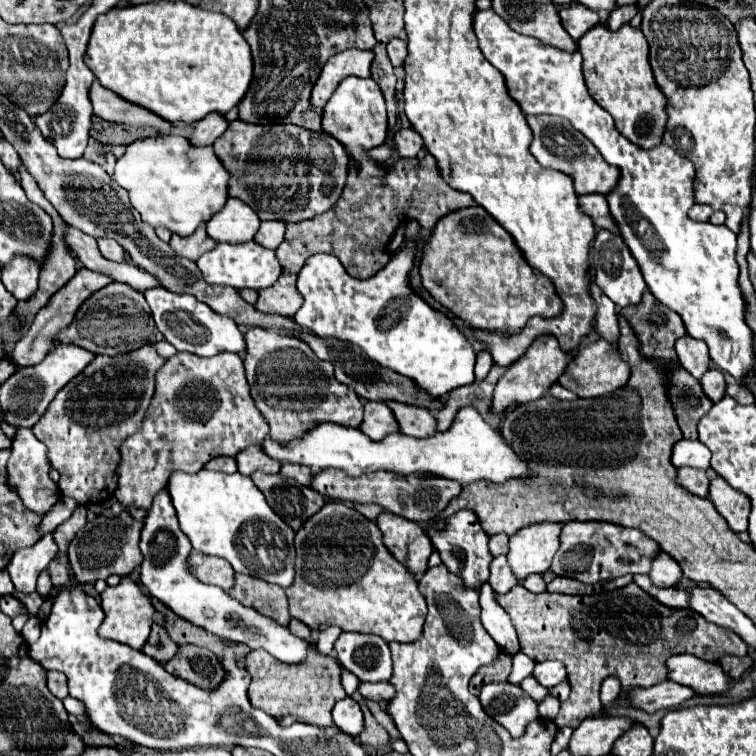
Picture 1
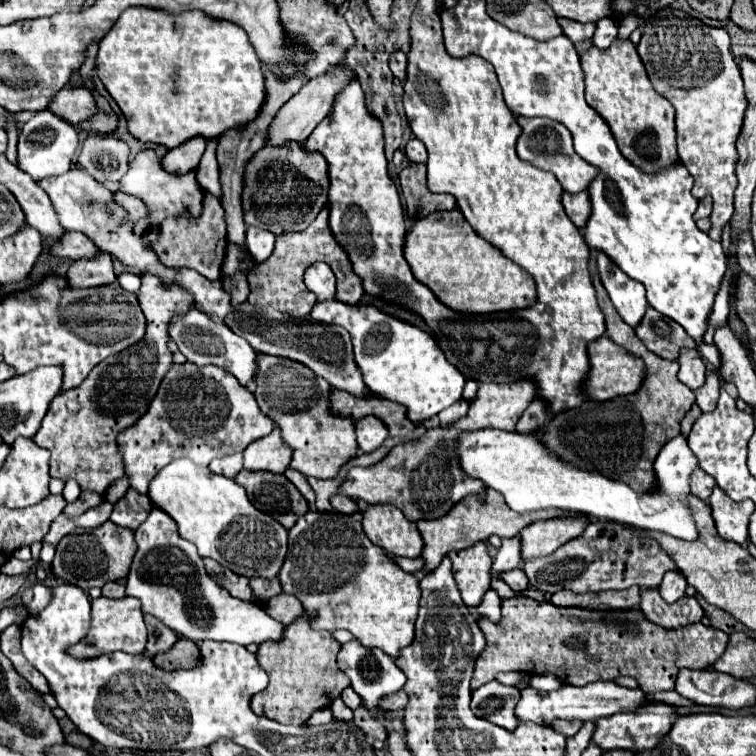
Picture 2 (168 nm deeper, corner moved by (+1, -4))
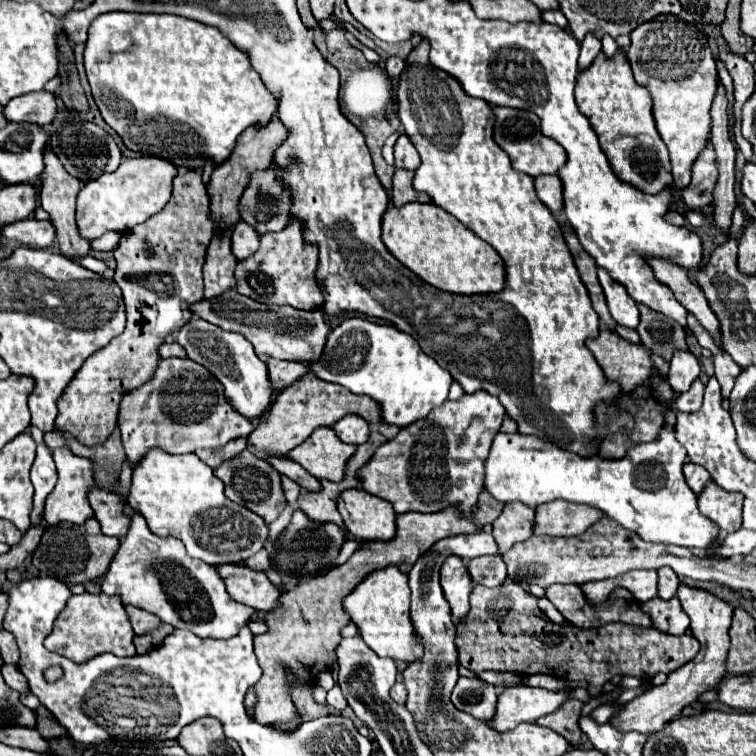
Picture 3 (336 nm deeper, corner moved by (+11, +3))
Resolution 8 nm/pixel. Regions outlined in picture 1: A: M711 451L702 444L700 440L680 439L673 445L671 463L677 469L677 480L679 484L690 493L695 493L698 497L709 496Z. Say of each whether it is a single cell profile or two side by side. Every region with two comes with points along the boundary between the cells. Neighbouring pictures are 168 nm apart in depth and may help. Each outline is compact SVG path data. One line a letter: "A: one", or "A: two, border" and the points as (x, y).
A: two, border (677, 470), (687, 465), (705, 469), (708, 472)

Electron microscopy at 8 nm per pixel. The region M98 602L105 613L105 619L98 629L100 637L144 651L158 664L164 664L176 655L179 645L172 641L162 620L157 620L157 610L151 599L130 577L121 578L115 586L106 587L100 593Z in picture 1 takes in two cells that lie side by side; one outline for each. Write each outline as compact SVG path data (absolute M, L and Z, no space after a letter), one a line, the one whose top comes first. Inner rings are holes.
M126 576L115 586L108 586L99 595L99 604L105 613L105 619L98 629L98 635L103 639L118 641L129 645L132 649L141 650L150 635L152 624L157 621L157 610L151 599L135 583Z
M157 620L152 624L150 635L141 651L150 654L158 664L164 664L176 655L177 649L179 645L172 641L162 620Z

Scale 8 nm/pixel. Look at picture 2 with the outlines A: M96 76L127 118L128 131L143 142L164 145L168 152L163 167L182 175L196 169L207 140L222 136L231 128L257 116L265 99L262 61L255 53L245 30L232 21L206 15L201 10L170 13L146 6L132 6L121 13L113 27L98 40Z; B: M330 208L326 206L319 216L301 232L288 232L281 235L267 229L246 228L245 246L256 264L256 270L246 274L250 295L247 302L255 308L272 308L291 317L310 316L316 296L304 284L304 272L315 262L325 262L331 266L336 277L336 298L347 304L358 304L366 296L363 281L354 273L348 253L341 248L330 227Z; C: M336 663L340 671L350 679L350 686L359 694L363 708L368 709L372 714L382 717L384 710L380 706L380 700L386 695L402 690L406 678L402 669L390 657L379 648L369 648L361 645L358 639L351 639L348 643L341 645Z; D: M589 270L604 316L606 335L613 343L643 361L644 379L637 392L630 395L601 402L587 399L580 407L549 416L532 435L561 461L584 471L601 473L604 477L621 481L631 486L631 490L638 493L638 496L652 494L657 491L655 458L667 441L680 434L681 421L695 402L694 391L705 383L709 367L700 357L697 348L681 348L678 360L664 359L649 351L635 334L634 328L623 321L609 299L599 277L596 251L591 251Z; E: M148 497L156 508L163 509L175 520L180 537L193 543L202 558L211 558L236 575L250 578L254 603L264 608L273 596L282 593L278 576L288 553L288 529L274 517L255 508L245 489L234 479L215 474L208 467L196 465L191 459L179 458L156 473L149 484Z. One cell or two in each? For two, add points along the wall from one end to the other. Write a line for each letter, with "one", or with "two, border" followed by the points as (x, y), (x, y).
A: two, border (206, 140), (201, 135), (192, 136), (169, 150)
B: two, border (276, 236), (272, 251), (258, 264)
C: one
D: two, border (678, 360), (677, 377), (693, 392)
E: two, border (250, 578), (252, 576), (263, 576), (268, 579), (271, 577), (277, 578)

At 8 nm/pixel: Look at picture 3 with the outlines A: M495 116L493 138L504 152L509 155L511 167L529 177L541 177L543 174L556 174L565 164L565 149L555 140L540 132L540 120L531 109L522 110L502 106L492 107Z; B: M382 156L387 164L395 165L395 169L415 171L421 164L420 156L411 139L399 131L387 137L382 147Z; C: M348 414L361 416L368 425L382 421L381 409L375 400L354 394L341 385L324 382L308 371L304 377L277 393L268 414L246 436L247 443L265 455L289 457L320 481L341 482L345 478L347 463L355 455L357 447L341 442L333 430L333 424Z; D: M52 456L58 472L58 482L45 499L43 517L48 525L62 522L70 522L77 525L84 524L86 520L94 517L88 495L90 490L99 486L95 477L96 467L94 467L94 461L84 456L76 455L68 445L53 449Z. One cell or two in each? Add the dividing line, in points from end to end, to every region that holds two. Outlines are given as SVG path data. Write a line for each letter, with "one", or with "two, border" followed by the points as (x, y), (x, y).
A: one
B: two, border (400, 134), (393, 145), (394, 164)
C: two, border (332, 427), (317, 427), (287, 455)
D: one

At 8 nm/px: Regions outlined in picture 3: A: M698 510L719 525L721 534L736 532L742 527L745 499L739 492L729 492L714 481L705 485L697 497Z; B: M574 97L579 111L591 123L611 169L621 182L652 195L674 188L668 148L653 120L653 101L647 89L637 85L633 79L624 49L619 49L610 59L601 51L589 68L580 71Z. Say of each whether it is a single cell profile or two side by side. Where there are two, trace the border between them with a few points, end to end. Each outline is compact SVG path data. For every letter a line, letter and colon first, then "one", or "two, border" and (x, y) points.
A: one
B: one

